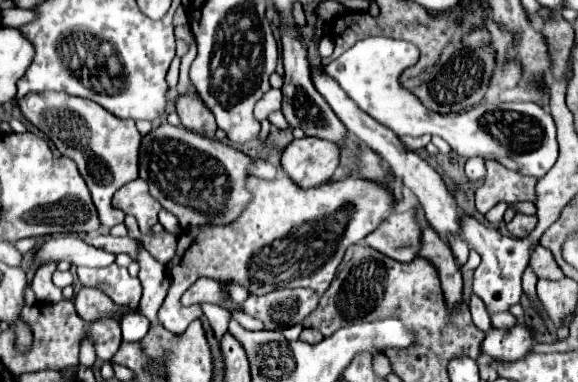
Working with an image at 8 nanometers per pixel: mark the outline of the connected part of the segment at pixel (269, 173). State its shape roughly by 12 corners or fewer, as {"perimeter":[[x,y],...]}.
{"perimeter":[[254,162],[252,172],[258,178],[276,178],[276,168],[268,162]]}

